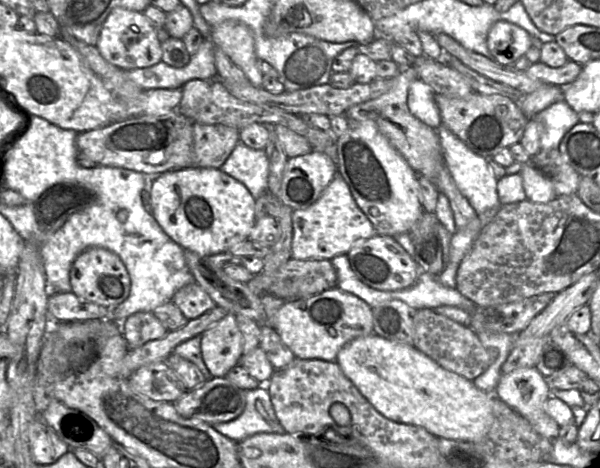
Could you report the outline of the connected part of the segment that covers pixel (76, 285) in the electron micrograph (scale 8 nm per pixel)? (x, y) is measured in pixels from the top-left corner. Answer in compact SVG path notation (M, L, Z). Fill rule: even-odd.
M94 247L83 251L74 260L70 270L70 284L71 292L76 296L113 310L128 297L131 279L117 254L105 248Z

